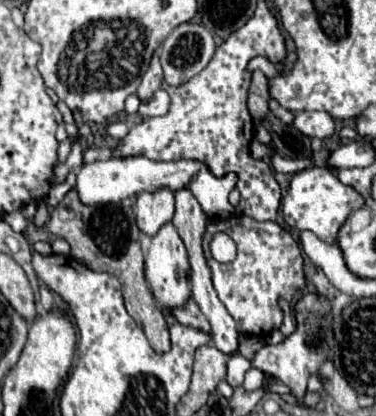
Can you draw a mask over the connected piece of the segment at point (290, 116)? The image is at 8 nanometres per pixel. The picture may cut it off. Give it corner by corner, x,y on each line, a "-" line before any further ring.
271,100
271,102
269,102
269,108
271,108
271,112
285,124
293,123
295,117
293,112
282,108
277,100

